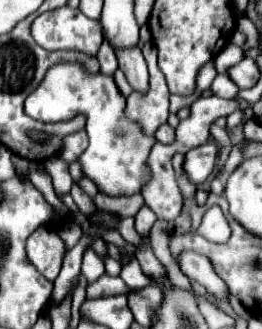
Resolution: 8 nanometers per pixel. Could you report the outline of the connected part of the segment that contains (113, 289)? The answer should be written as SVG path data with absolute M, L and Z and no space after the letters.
M104 275L104 277L100 277L98 281L94 281L86 287L86 299L98 299L98 297L116 295L116 293L122 293L122 291L128 291L128 287L120 277Z

